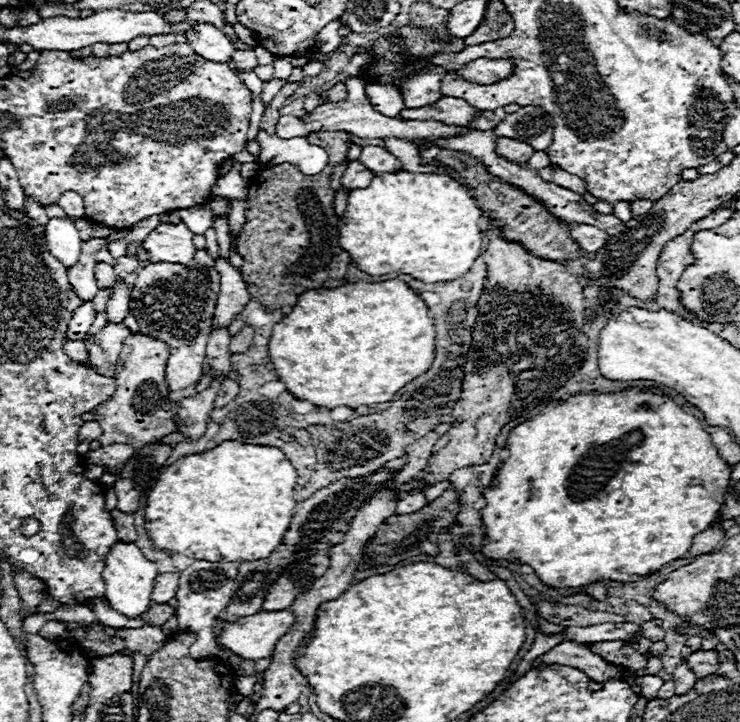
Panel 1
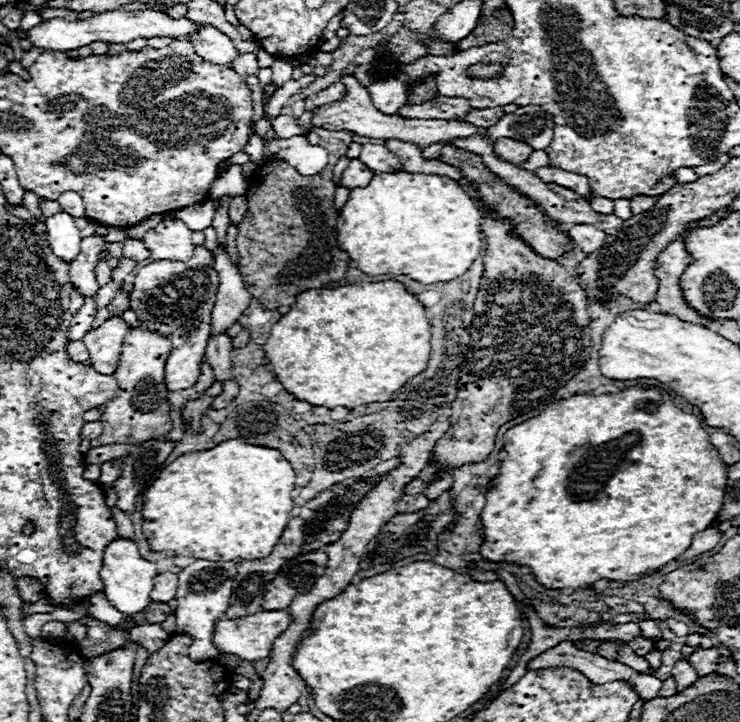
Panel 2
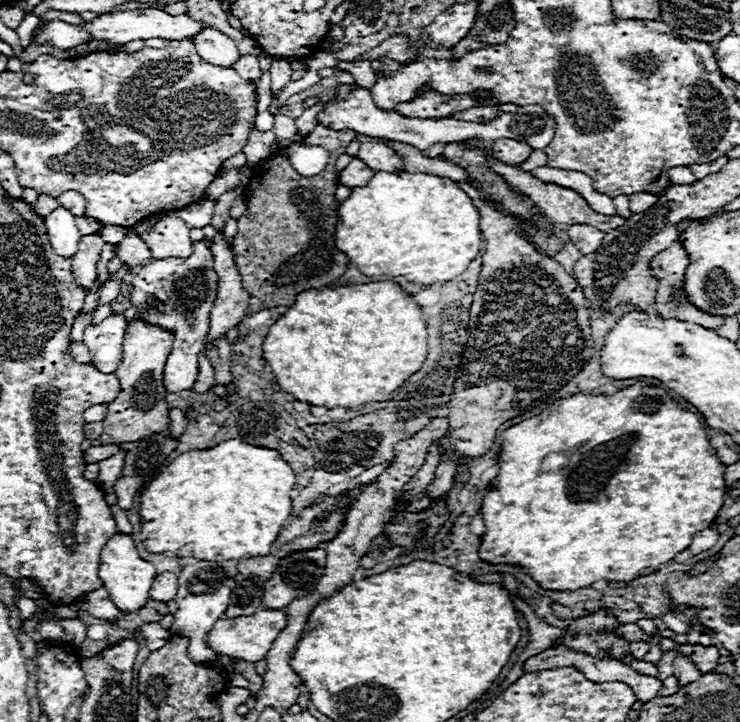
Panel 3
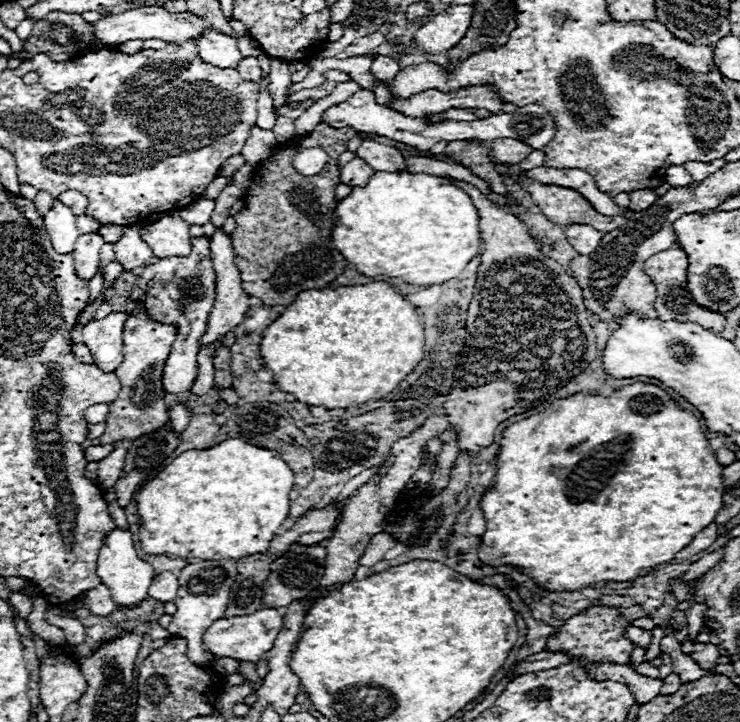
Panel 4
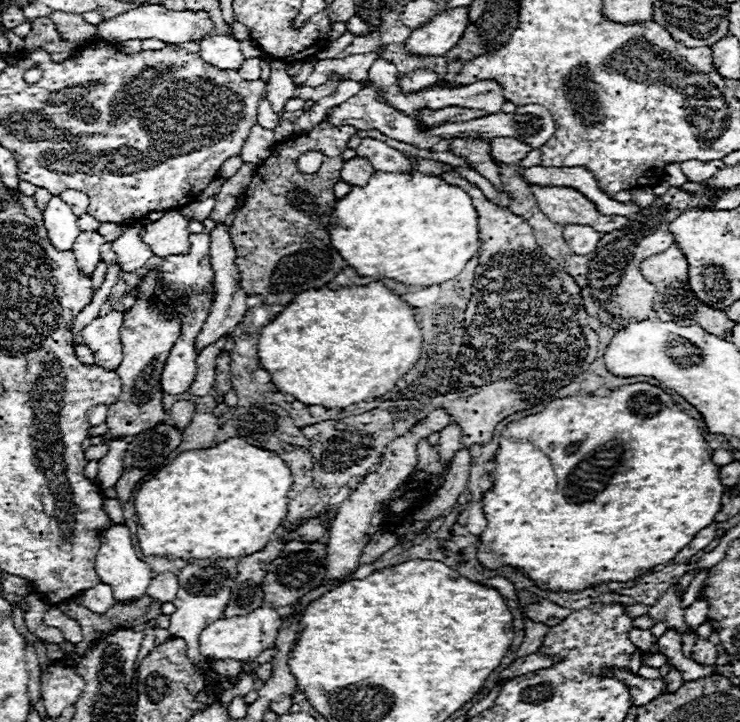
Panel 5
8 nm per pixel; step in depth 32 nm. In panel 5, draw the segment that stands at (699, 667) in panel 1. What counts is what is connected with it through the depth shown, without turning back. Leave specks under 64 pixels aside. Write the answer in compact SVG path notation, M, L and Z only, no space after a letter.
M702 638L696 640L694 650L692 650L692 660L694 662L704 664L704 666L714 666L716 656L718 656L718 650L710 640L702 640Z

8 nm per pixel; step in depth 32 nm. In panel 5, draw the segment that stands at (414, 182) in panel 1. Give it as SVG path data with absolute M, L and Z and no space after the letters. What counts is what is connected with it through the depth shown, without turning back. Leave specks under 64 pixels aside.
M376 172L366 186L352 186L352 190L336 202L332 216L332 246L358 276L390 278L406 286L438 286L458 276L480 248L478 214L472 198L438 176Z

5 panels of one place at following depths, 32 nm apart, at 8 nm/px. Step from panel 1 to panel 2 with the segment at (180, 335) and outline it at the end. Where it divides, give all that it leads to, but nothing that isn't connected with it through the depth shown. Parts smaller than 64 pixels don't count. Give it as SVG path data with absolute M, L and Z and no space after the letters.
M196 246L188 262L156 260L142 266L134 278L130 308L136 312L138 322L148 330L166 334L172 342L172 352L164 370L166 388L170 392L192 388L200 376L200 360L210 336L210 314L218 292L218 274L212 264L212 252L204 246Z

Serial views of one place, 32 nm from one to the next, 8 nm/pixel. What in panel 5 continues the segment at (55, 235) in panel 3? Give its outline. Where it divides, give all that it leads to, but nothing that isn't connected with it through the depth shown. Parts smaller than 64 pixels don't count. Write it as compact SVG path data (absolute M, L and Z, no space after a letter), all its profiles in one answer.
M52 196L46 210L44 210L44 224L48 230L48 238L58 250L70 250L78 230L78 216L72 212L72 208L62 202L58 196Z

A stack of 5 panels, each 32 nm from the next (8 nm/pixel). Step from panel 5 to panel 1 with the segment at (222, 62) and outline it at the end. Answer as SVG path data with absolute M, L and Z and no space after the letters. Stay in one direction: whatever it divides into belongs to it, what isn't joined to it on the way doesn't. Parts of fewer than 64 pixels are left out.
M194 24L194 28L186 32L186 42L198 52L198 56L220 64L230 60L236 52L232 40L212 24Z

